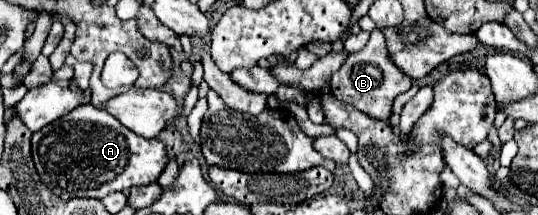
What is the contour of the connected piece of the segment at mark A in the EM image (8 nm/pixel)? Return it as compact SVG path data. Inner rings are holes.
M86 104L32 134L32 160L42 182L60 198L104 198L110 192L124 192L132 186L146 186L158 180L166 166L166 148L158 140L148 140L130 132L106 110Z

